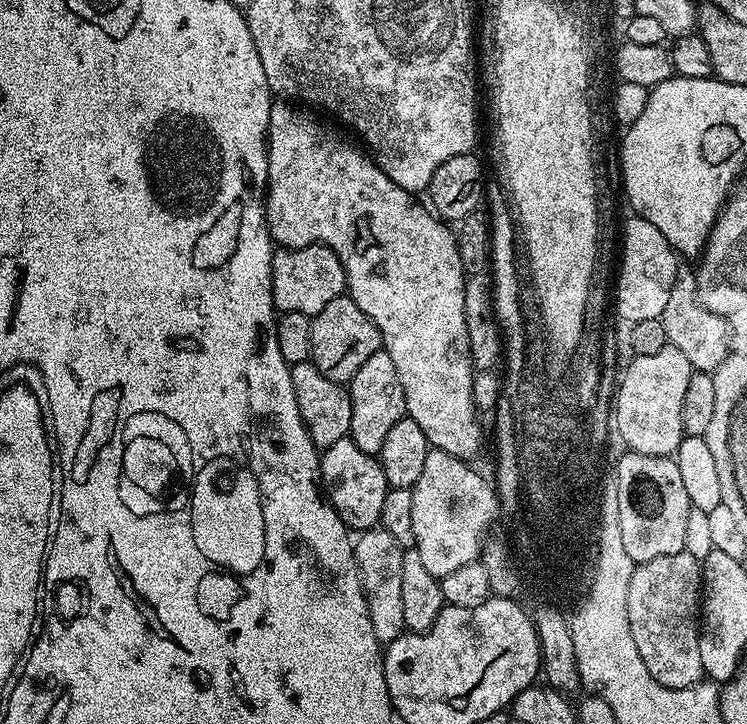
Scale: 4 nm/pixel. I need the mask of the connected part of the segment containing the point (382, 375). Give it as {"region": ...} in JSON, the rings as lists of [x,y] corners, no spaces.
{"region":[[[379,351],[366,358],[362,370],[354,374],[347,385],[352,403],[350,418],[350,435],[358,450],[366,450],[366,454],[376,456],[382,450],[382,442],[386,442],[386,433],[406,415],[406,394],[402,392],[402,382],[398,380],[398,369],[390,359],[390,354]]]}

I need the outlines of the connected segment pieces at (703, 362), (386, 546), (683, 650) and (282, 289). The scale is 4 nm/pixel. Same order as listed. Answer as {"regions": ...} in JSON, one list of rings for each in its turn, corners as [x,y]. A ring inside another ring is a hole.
{"regions":[[[[686,266],[679,269],[677,280],[670,292],[670,300],[659,319],[666,326],[669,345],[682,350],[686,362],[690,362],[695,371],[713,373],[730,353],[728,323],[718,314],[706,310],[700,303],[700,293],[696,291],[696,272],[693,269]]],[[[377,526],[355,537],[352,549],[358,566],[358,574],[362,578],[362,590],[368,603],[368,617],[374,622],[374,634],[381,645],[388,645],[404,635],[406,629],[402,616],[402,566],[405,549],[384,527]]],[[[683,551],[638,564],[630,578],[630,630],[646,670],[662,686],[689,688],[705,679],[699,650],[701,567],[701,561]]],[[[325,244],[305,248],[277,247],[272,253],[272,297],[277,313],[293,312],[309,318],[317,316],[334,298],[345,295],[346,274],[334,250]]]]}

